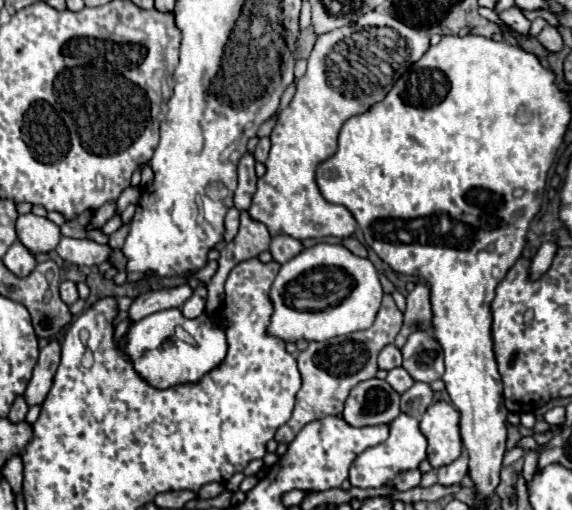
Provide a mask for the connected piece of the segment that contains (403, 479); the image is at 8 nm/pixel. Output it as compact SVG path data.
M408 470L408 472L400 472L394 480L392 480L392 486L400 492L404 490L410 490L414 486L420 484L420 478L422 478L422 472L420 470Z

